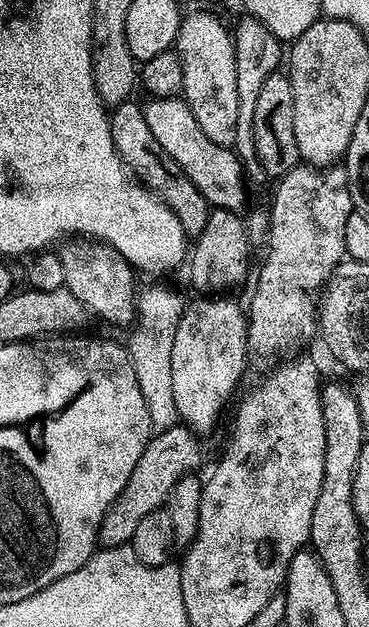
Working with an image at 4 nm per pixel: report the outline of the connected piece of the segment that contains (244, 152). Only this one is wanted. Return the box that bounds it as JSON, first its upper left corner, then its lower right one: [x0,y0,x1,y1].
[231,16,282,179]

